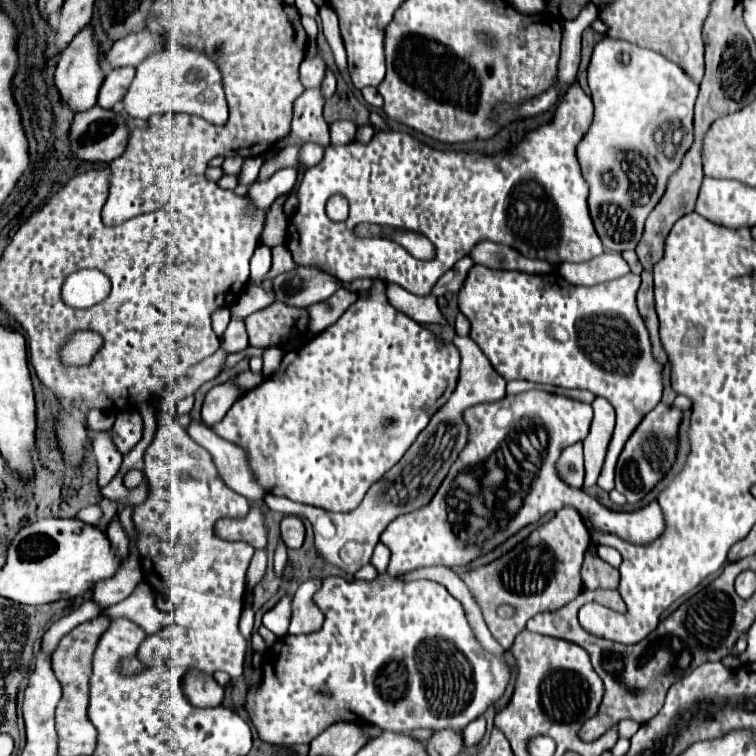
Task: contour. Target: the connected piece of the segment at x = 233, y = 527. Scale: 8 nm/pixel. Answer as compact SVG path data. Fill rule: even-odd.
M251 509L245 519L221 519L215 531L227 541L245 541L255 549L263 549L267 545L265 515L259 509Z

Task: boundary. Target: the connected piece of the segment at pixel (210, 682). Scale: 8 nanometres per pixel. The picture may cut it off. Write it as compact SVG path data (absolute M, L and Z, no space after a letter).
M199 673L183 677L183 693L195 707L219 707L225 697L225 689L213 677L199 677Z

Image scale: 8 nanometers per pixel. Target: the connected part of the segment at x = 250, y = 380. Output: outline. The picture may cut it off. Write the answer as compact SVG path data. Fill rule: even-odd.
M247 371L247 373L241 373L241 375L237 375L235 379L233 379L239 387L243 387L243 389L253 389L253 387L257 387L261 381L263 381L263 377L261 375L257 375L257 373L251 373L251 371Z

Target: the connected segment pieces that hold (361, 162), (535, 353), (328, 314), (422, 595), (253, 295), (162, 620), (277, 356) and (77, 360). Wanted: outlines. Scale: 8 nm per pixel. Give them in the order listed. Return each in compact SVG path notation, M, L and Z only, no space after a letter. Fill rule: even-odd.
M577 79L565 89L555 115L549 123L539 125L529 131L521 143L517 143L509 153L481 155L475 151L441 151L433 149L409 133L377 131L373 139L365 145L351 141L347 145L329 145L325 157L319 165L305 171L299 183L299 209L289 221L287 229L287 249L297 265L309 265L337 275L339 281L353 281L359 277L383 279L397 283L409 293L427 295L437 279L447 273L461 257L465 257L475 243L481 239L505 243L517 249L521 255L531 259L543 259L549 263L581 263L603 253L599 235L595 233L593 221L587 209L589 185L585 183L575 147L587 133L593 121L593 101L583 93ZM333 195L343 195L349 201L349 217L345 221L331 221L325 213L325 203ZM357 223L383 223L389 227L409 229L423 233L437 249L433 261L417 261L401 245L387 239L361 239L353 233Z
M475 265L457 293L459 311L471 321L471 339L477 341L479 349L505 381L525 379L565 389L587 389L599 397L605 397L613 405L617 413L617 425L597 483L605 491L613 489L615 463L625 441L641 423L641 419L661 401L663 393L663 367L651 353L649 331L639 317L635 303L639 283L639 275L627 273L619 279L599 283L595 287L575 287L557 273L529 275L521 271L491 271L487 267Z
M339 289L335 295L331 295L327 301L321 301L321 303L315 303L311 307L307 307L307 313L309 313L309 331L313 335L321 333L323 329L327 329L329 325L333 325L341 313L357 301L357 293L351 293L347 289Z
M379 575L377 579L373 579L373 581L347 581L347 579L343 579L343 577L327 577L325 581L323 581L323 587L319 589L319 593L315 593L315 605L319 605L319 609L323 611L323 615L325 615L325 623L323 623L323 627L319 629L319 631L315 631L315 633L309 633L309 635L285 635L285 637L281 637L281 639L277 639L275 643L273 643L273 649L269 647L267 651L265 651L265 655L263 655L263 665L261 665L261 671L263 671L263 679L261 679L261 687L259 689L255 689L255 691L247 691L247 695L245 695L245 703L243 703L243 707L245 707L245 711L247 711L247 715L249 715L249 719L251 719L251 723L253 723L253 727L257 729L257 735L259 735L259 739L261 741L265 741L265 743L271 743L271 745L295 745L295 743L309 743L311 739L315 739L319 733L323 733L329 725L333 725L333 723L337 723L337 721L351 721L351 723L373 723L373 725L377 725L377 727L381 727L381 729L385 729L385 731L393 731L393 733L409 733L409 731L413 731L413 729L431 729L431 731L441 731L441 729L451 729L451 731L455 731L455 733L461 733L471 721L475 721L475 717L481 717L483 713L485 713L485 709L489 707L489 705L493 705L495 701L499 701L501 699L501 695L505 693L505 687L509 685L509 679L511 679L511 667L507 665L507 661L505 661L505 657L503 655L499 655L499 657L495 657L495 655L491 655L491 653L487 653L481 645L479 645L479 641L477 641L477 637L475 637L475 633L473 633L473 629L471 629L471 625L469 625L469 621L467 621L467 617L465 617L465 611L463 611L463 605L457 601L457 599L453 599L451 595L449 595L449 591L443 587L443 585L439 585L439 583L435 583L435 581L397 581L397 579L393 579L393 577L389 577L389 575Z
M247 285L243 293L239 293L235 305L229 307L231 315L237 319L245 319L247 315L271 305L275 301L273 291L265 291L261 285Z
M139 583L137 589L121 603L103 611L107 617L129 617L145 633L159 633L163 627L173 623L173 617L155 607L153 589L147 583Z
M267 347L267 349L263 351L263 375L265 375L265 377L273 375L273 373L279 369L281 357L283 357L283 351L281 351L279 347Z
M75 331L75 335L69 337L69 341L61 347L59 357L63 365L75 365L83 367L89 365L95 357L95 353L103 347L103 337L95 331Z

